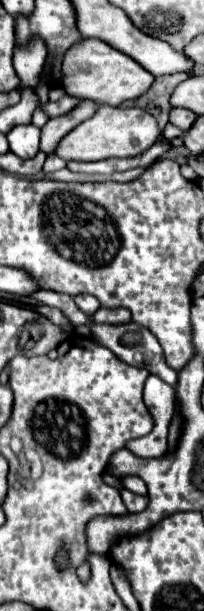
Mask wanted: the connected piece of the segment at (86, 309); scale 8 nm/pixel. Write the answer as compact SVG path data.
M88 294L74 296L74 302L76 302L76 306L78 306L84 314L88 314L88 316L92 316L92 314L100 308L100 302L98 302L94 296L88 296Z

